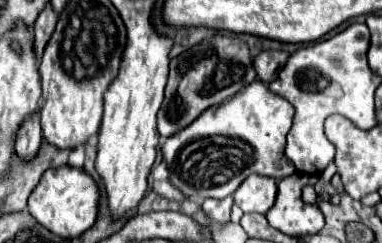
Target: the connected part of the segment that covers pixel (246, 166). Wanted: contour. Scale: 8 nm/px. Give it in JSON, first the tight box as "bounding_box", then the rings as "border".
{"bounding_box":[161,79,295,199],"border":[[[257,79],[217,109],[203,111],[187,129],[181,129],[161,145],[171,173],[169,179],[185,197],[225,199],[251,173],[275,179],[289,177],[295,173],[295,167],[287,161],[283,149],[291,121],[293,105]]]}

